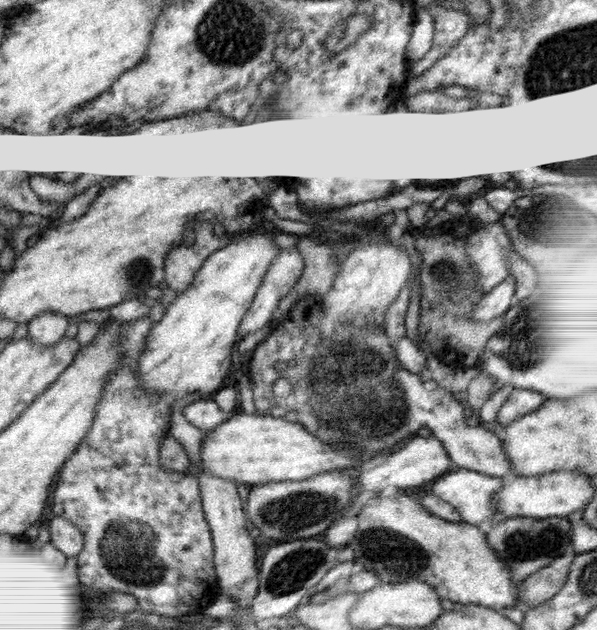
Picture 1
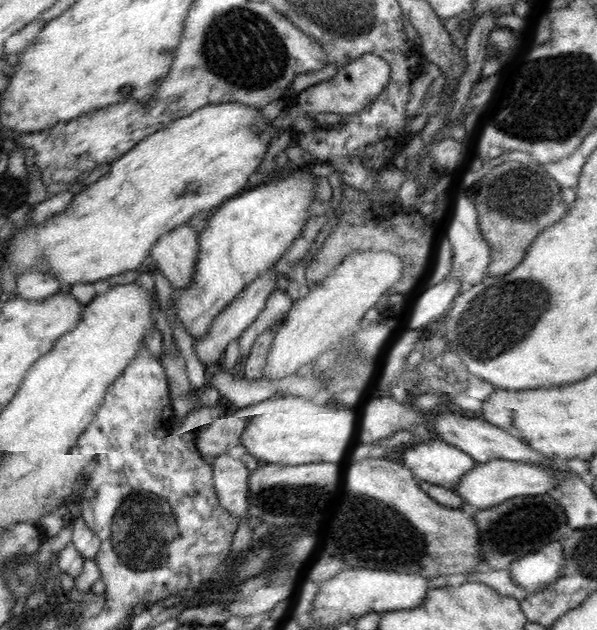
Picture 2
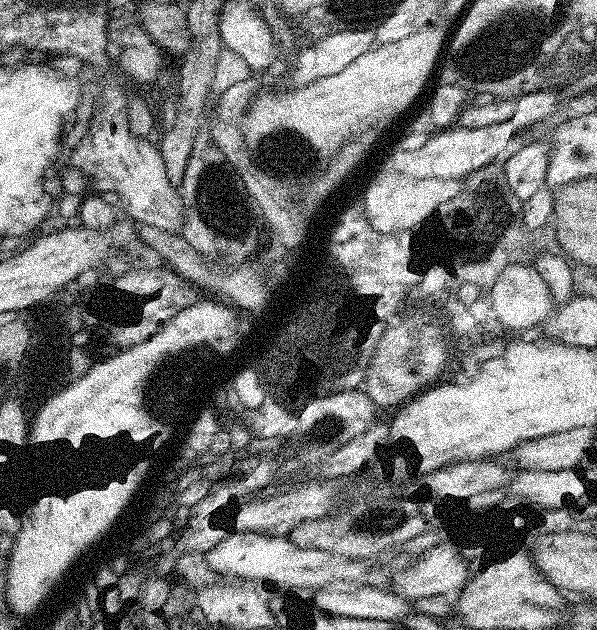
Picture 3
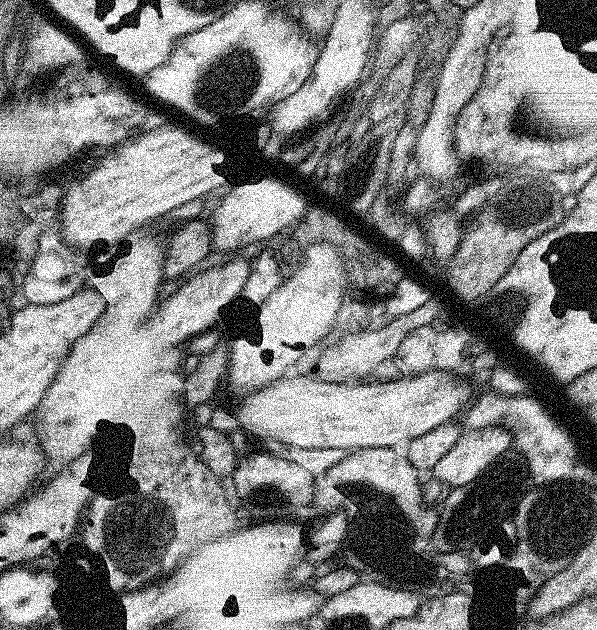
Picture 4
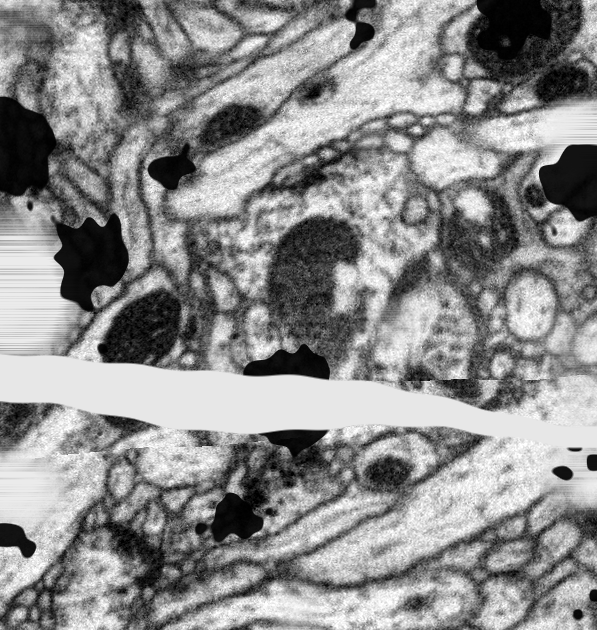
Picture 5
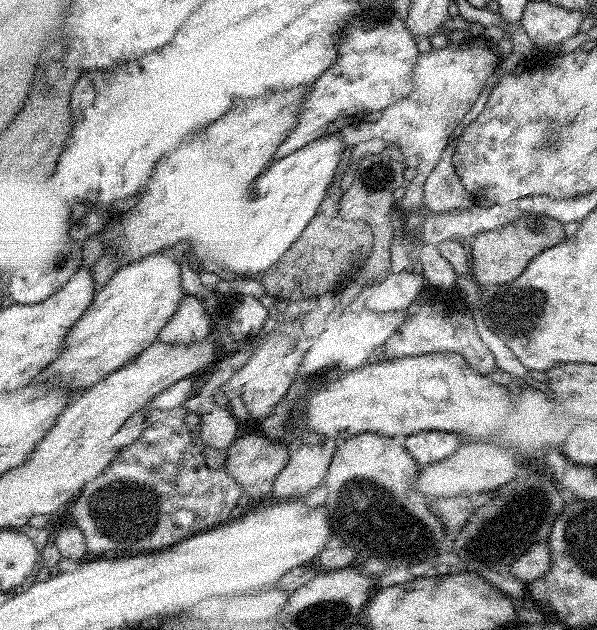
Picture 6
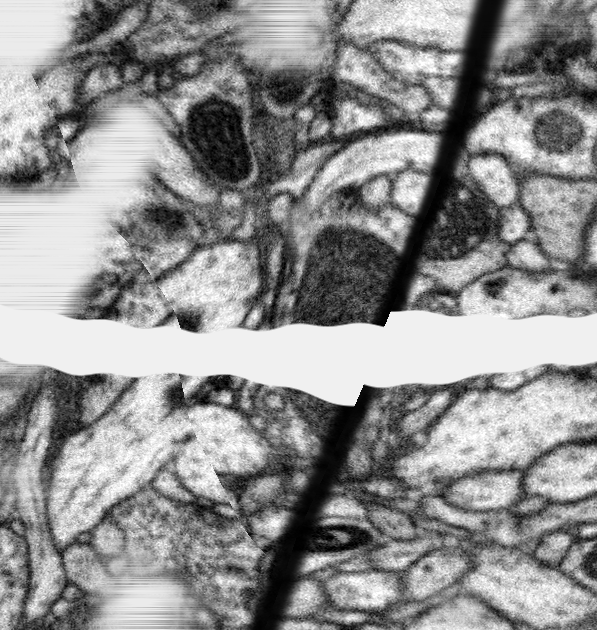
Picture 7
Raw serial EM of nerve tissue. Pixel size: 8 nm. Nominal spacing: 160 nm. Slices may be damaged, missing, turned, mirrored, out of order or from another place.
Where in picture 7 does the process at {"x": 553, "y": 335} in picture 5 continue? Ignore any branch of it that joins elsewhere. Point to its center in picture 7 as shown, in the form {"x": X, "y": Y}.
{"x": 525, "y": 255}

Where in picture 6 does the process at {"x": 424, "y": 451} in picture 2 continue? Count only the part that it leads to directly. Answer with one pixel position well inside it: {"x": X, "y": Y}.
{"x": 426, "y": 447}

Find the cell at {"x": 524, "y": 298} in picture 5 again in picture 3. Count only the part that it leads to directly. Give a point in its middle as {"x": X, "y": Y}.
{"x": 521, "y": 297}

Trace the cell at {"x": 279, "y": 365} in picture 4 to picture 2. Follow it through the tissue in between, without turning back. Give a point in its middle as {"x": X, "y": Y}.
{"x": 333, "y": 310}

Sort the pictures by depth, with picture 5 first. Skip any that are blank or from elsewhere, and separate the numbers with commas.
5, 3, 7, 1, 2, 4, 6

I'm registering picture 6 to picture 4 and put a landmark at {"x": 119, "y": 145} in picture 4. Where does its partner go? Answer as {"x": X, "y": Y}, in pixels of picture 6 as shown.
{"x": 112, "y": 183}

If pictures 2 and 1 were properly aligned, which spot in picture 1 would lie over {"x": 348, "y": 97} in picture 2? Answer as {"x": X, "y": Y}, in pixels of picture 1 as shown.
{"x": 337, "y": 52}

